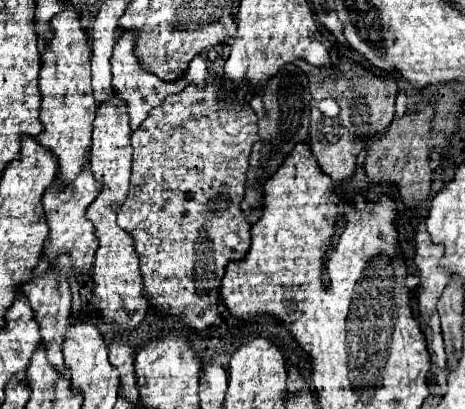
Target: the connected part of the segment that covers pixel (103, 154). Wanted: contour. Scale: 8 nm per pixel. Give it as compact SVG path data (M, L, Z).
M113 94L109 102L99 106L97 118L93 124L93 142L91 142L89 162L91 162L95 180L99 180L101 184L101 192L87 208L87 218L93 222L95 236L99 240L99 248L93 264L91 304L107 324L115 326L117 334L127 334L133 328L137 328L149 310L149 302L143 296L143 282L141 282L137 254L133 250L133 240L115 222L117 220L115 210L117 206L123 204L129 190L131 156L133 156L133 148L131 148L131 128L129 128L127 106L123 104L121 98Z

